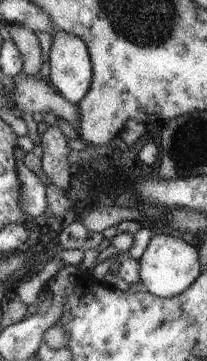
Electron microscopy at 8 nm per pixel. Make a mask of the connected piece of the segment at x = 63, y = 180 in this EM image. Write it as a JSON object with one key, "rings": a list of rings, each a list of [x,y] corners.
{"rings":[[[58,126],[46,127],[39,141],[43,149],[42,168],[53,185],[65,193],[70,190],[70,184],[72,184],[72,168],[70,168],[72,150]]]}

